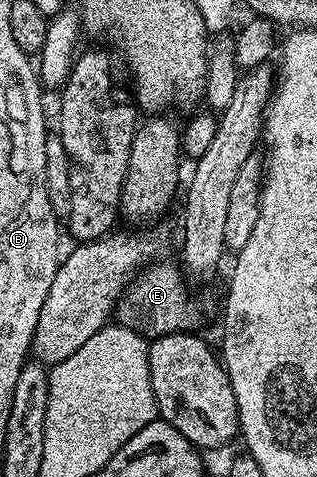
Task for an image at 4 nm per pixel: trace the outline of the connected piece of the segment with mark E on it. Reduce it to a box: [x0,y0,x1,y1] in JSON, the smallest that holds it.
[115,261,201,339]

